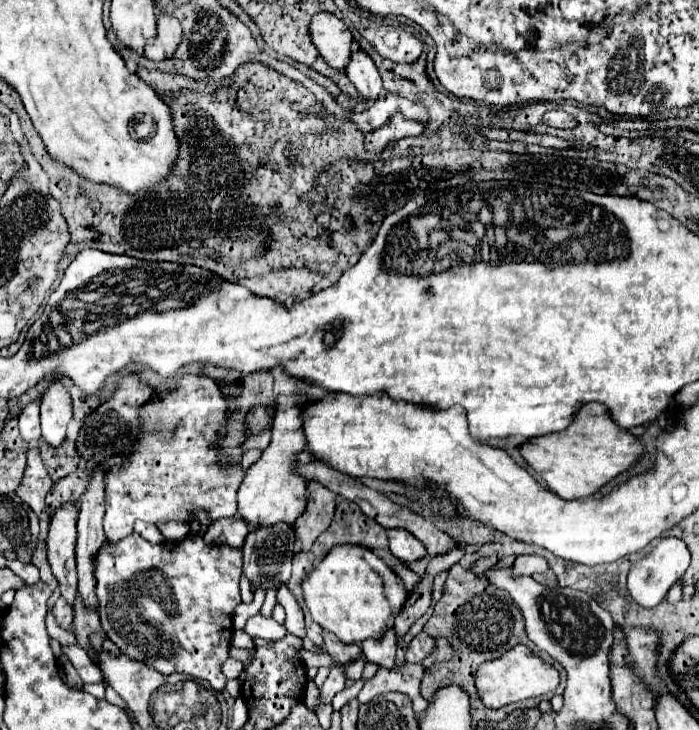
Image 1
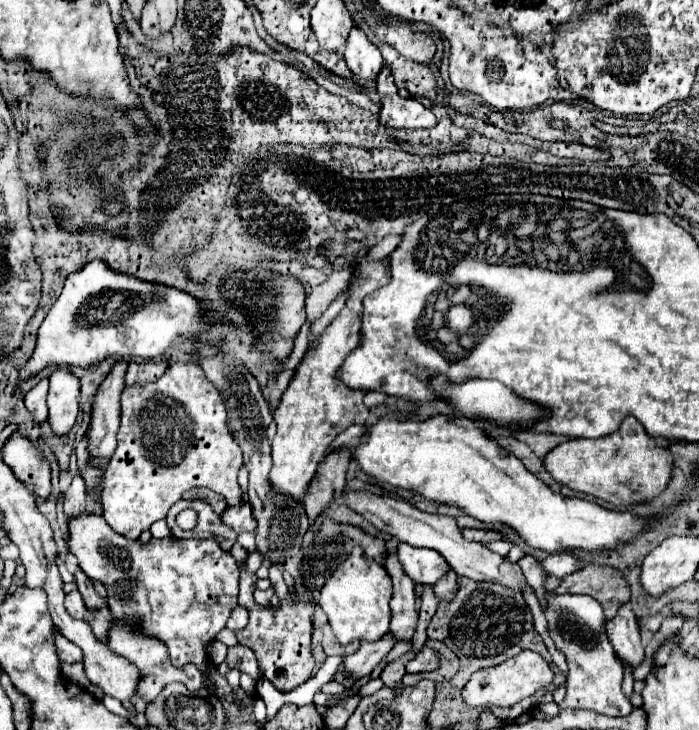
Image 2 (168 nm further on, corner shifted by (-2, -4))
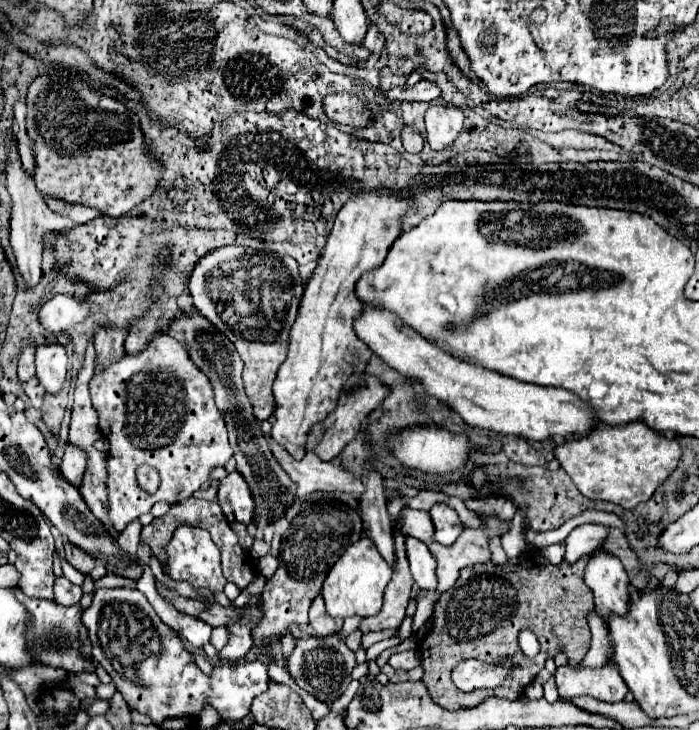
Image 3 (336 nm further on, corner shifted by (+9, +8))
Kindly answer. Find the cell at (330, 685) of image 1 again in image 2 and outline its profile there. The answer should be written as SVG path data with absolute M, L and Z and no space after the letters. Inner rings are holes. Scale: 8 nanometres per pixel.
M390 634L382 636L376 642L364 640L360 650L352 656L346 656L344 660L344 670L348 672L346 680L360 680L368 676L380 664L380 660L392 650L392 646L394 646L394 638Z

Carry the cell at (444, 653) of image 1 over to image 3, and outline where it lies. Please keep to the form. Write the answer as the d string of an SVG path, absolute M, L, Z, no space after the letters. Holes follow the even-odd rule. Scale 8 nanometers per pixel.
M385 664L385 666L381 668L381 672L383 672L383 674L387 674L391 682L405 682L405 680L419 680L419 678L423 676L423 670L421 670L419 666L417 666L415 670L395 670L395 668L391 668L389 664Z

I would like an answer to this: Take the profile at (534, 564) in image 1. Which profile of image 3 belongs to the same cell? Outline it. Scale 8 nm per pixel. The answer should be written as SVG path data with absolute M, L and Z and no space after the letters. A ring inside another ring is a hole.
M581 524L565 540L567 552L565 562L575 564L581 556L587 556L593 550L599 550L605 544L609 530L601 524Z

